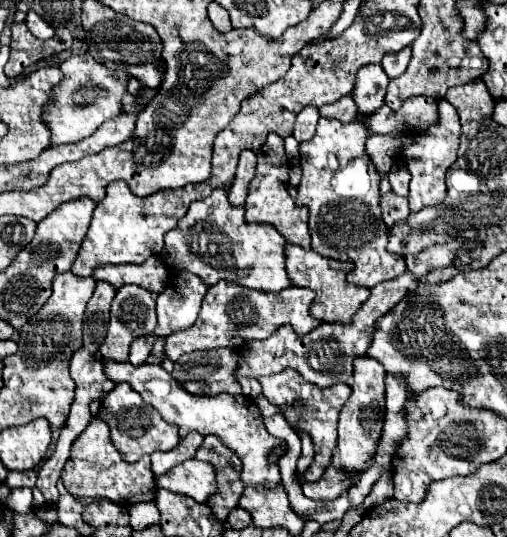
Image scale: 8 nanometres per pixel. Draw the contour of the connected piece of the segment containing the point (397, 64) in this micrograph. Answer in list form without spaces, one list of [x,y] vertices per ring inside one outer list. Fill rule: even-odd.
[[[400,50],[400,54],[386,54],[382,68],[388,74],[388,78],[396,78],[404,74],[404,70],[408,68],[408,58],[410,58],[410,50]]]

